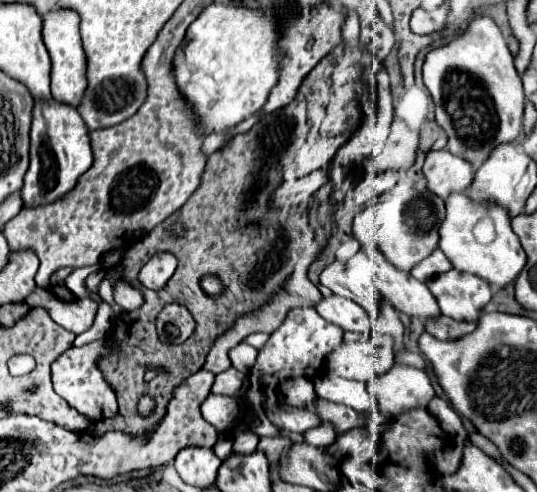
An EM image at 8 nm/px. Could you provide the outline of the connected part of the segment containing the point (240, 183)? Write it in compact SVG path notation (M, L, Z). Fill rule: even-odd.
M312 71L299 87L296 100L282 110L266 114L264 126L260 124L248 134L236 136L224 150L214 152L206 162L198 190L188 198L188 202L126 250L122 260L122 276L134 286L140 284L138 272L156 252L174 254L178 258L178 268L164 288L148 288L144 292L144 306L116 318L112 334L120 342L120 352L100 362L100 368L116 390L120 410L114 418L96 422L90 432L104 434L108 430L122 430L128 434L146 434L152 430L164 416L174 386L204 366L216 334L222 334L228 326L232 326L240 314L268 302L282 286L284 278L292 272L296 260L300 258L304 216L300 208L270 210L268 198L272 188L280 184L282 166L288 166L288 150L294 152L296 146L292 144L306 142L308 126L312 126L312 122L320 118L318 114L324 110L321 109L318 92L305 89L305 84L309 88L310 80L313 81ZM306 107L309 117L306 116ZM174 224L182 224L182 236L172 234ZM204 276L218 276L224 292L218 296L208 296L200 288L200 280ZM172 302L186 306L196 322L194 334L180 346L162 344L156 332L158 312ZM152 368L160 368L162 372L146 384L142 378L146 370ZM144 394L156 400L156 408L150 416L142 416L138 412L138 400Z

